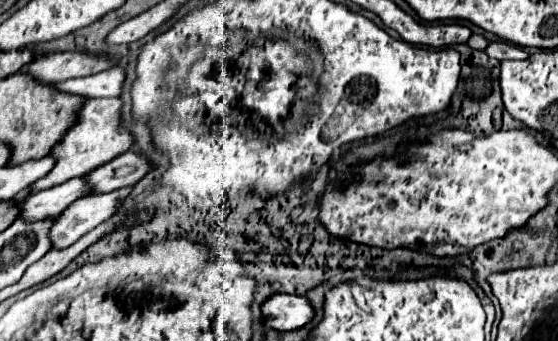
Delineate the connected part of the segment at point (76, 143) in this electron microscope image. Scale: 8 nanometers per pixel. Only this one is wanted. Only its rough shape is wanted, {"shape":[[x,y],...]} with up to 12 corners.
{"shape":[[85,99],[53,145],[53,169],[37,193],[97,169],[127,151],[121,101]]}

